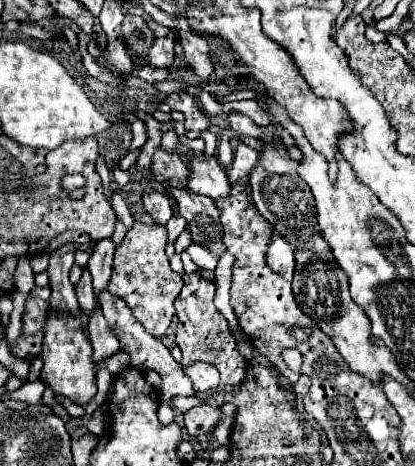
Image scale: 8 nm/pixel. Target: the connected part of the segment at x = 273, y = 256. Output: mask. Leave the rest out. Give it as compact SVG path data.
M272 232L270 242L268 242L268 250L266 250L266 262L268 266L284 276L288 282L292 282L292 274L294 274L294 248L278 234Z

